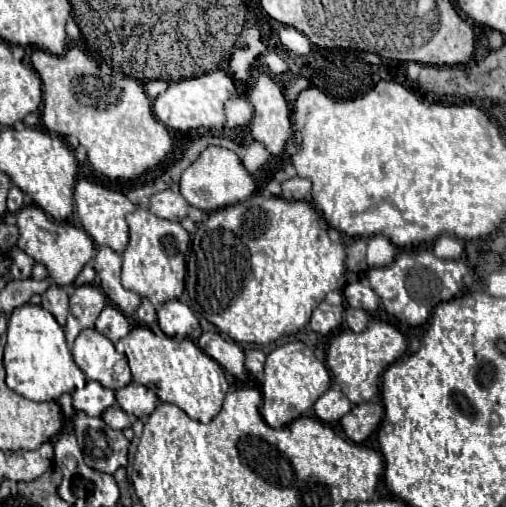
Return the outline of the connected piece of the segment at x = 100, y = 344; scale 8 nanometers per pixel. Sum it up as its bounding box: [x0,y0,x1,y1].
[72,328,132,390]

